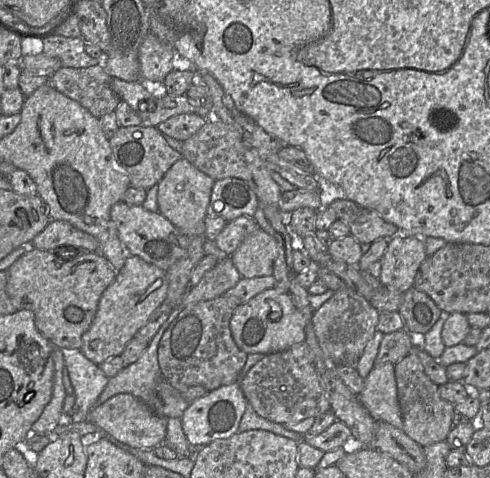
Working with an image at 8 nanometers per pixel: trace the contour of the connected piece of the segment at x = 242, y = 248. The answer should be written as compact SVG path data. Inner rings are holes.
M261 228L250 233L231 254L233 264L244 278L273 275L277 257L276 239Z

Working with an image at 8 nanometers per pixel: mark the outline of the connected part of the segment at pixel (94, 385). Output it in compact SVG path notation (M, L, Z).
M79 349L63 350L63 356L75 396L70 420L72 422L87 420L87 413L95 407L109 378Z

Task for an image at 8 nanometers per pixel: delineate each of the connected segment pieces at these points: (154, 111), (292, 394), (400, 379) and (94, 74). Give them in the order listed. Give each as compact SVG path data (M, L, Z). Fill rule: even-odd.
M165 95L153 98L140 104L137 114L142 120L143 126L157 127L172 116L196 113L197 108L190 102L187 95Z
M305 341L282 352L265 354L247 372L240 384L246 400L256 413L275 423L299 422L331 410L312 363L312 353Z
M409 353L394 366L403 432L422 447L445 441L453 428L454 405L440 397L438 385L425 374L416 355Z
M101 63L87 68L62 67L48 84L100 119L115 111L122 101L111 87L112 79Z

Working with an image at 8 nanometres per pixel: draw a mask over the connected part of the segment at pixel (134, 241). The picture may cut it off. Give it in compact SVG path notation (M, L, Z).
M120 201L111 207L110 216L129 255L138 256L166 272L187 253L189 237L181 234L160 212L150 212L143 205L129 205L125 201Z

